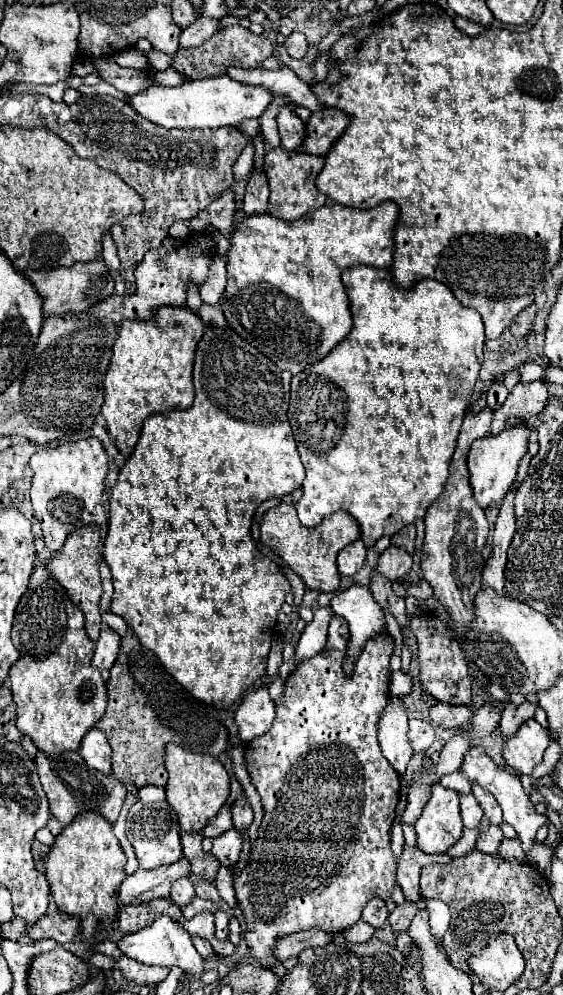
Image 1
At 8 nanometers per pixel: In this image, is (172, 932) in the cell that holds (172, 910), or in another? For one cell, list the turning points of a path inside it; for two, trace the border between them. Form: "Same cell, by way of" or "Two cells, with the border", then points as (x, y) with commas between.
Two cells, with the border (121, 935), (136, 933), (136, 931), (151, 925), (161, 916), (170, 916), (172, 919), (177, 920)

